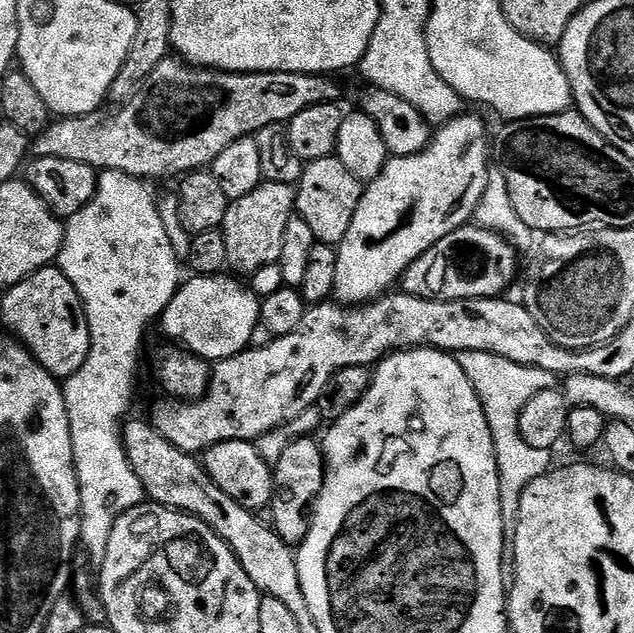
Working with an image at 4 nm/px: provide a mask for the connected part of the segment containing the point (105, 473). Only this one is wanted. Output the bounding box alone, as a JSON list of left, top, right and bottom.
[57,170,181,563]

